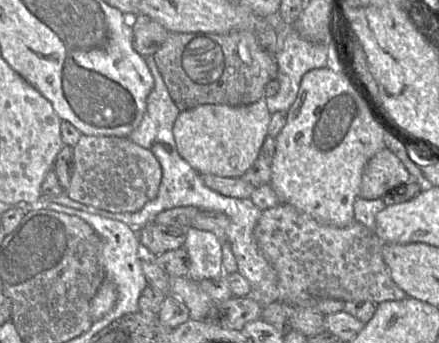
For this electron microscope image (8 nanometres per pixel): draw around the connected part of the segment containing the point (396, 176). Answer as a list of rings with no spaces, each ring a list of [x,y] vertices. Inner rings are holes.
[[[385,147],[368,161],[362,175],[359,198],[382,198],[410,179],[411,175],[400,159]]]

